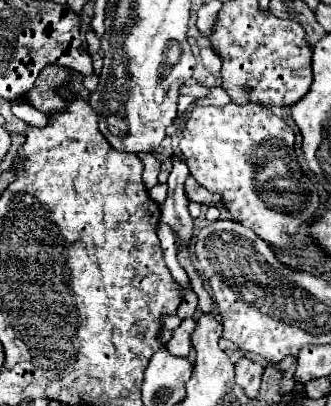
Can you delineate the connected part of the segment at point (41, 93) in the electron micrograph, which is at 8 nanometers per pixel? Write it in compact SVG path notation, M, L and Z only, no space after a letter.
M59 66L43 68L41 74L39 74L39 78L37 78L37 82L35 82L35 88L25 94L25 100L31 102L41 112L57 112L57 110L63 110L65 104L63 104L63 98L57 94L57 88L67 78L69 78L67 70L63 70Z

